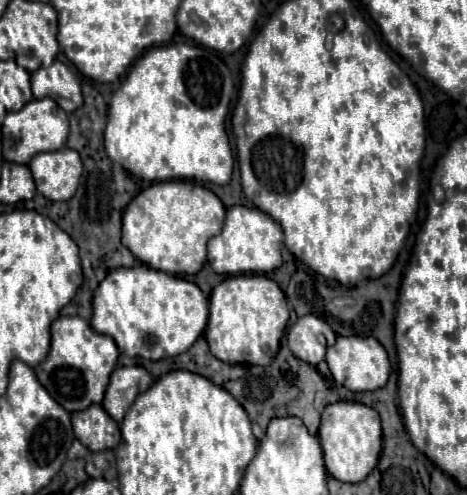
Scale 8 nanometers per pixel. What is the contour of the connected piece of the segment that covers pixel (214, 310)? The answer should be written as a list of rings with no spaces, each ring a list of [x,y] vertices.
[[[263,274],[229,276],[217,284],[209,296],[209,324],[205,338],[209,350],[227,364],[259,364],[267,366],[279,350],[279,340],[285,332],[289,310],[285,294],[271,278]]]

